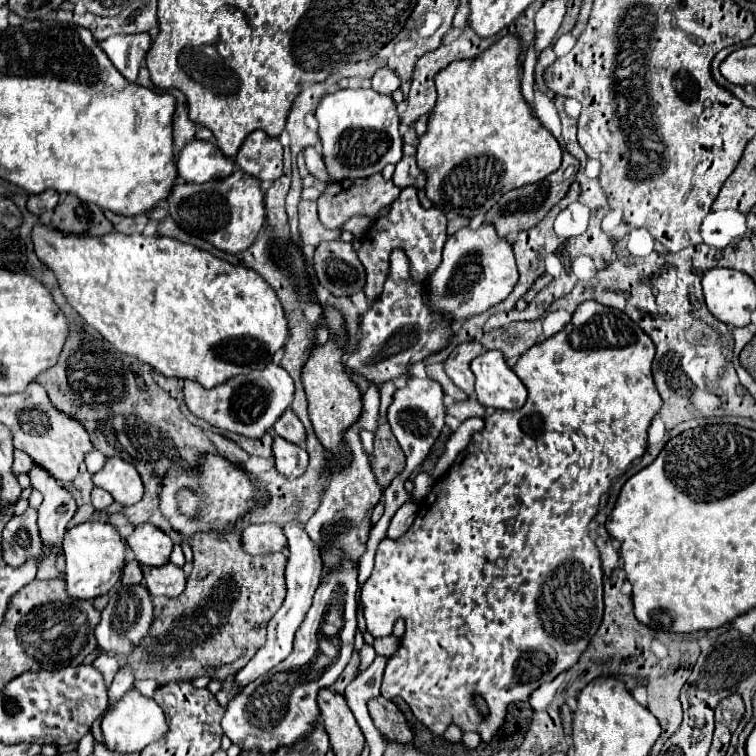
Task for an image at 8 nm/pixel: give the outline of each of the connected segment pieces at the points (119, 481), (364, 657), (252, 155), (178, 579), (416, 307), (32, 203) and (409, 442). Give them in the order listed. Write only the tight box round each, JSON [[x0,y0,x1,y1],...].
[[93,457,143,505],[359,643,377,673],[235,131,283,181],[141,563,185,597],[347,251,451,385],[27,189,59,217],[383,377,445,517]]

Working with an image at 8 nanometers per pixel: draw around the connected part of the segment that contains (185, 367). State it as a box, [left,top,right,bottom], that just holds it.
[33,225,289,389]

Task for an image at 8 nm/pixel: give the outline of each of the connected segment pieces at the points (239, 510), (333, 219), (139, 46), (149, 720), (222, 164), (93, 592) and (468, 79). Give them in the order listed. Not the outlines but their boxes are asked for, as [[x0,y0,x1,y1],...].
[[159,455,271,561],[317,173,401,231],[101,33,151,81],[101,689,167,755],[177,141,235,183],[63,521,125,599],[415,35,561,219]]

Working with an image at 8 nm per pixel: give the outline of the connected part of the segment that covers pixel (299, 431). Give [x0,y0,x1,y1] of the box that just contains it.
[273,409,305,445]

